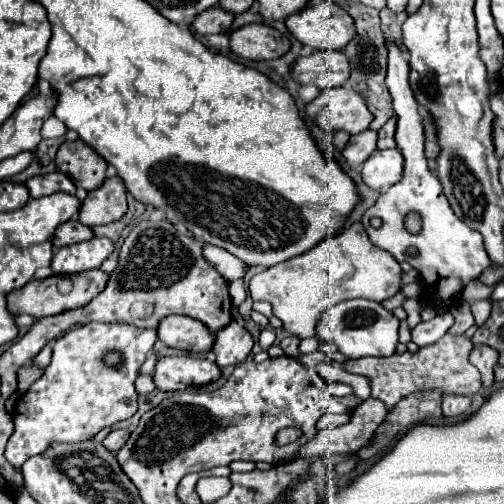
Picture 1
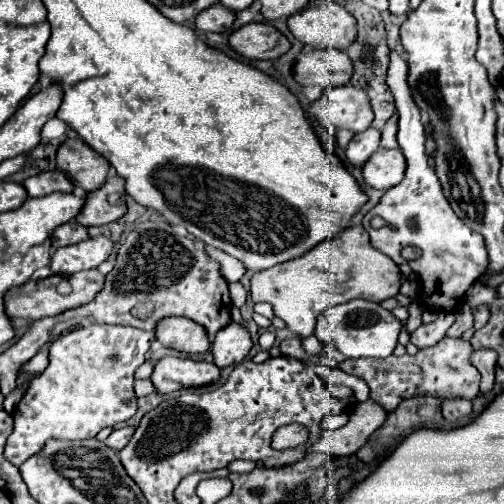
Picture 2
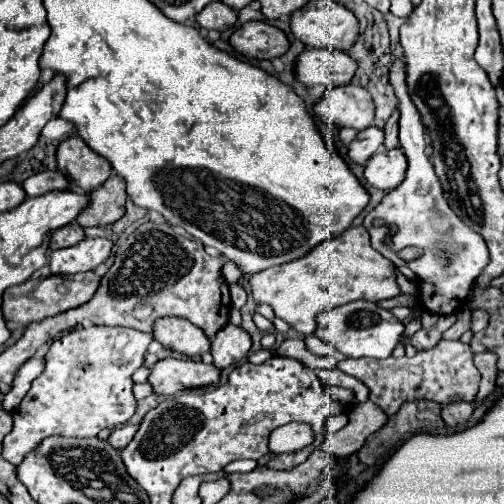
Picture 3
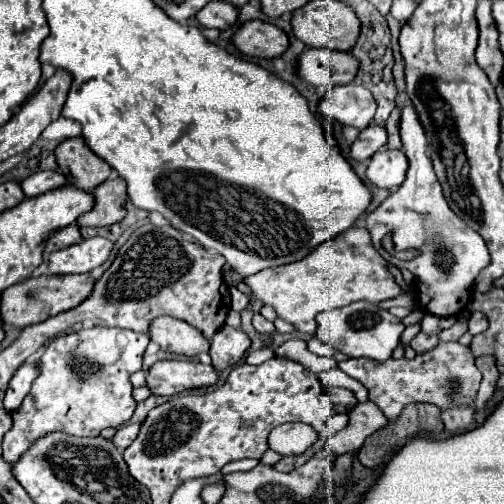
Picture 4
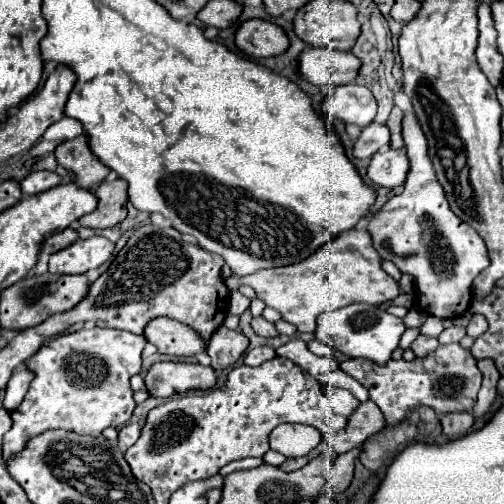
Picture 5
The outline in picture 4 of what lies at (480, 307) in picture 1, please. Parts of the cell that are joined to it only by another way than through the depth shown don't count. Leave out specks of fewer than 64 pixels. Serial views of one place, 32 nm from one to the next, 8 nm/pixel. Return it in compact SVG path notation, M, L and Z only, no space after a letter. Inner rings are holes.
M472 312L472 316L470 316L470 328L468 328L468 332L470 332L472 336L476 336L476 334L484 332L486 328L488 328L488 318L486 318L482 312Z

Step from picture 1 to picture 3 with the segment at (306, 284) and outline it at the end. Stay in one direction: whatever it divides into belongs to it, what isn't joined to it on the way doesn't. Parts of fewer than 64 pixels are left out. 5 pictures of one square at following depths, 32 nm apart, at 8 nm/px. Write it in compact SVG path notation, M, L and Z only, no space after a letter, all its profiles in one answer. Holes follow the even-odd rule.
M352 226L340 236L320 242L320 246L312 248L312 252L300 260L252 274L250 286L254 302L270 304L278 318L304 336L314 334L316 316L328 308L360 298L368 302L380 302L400 294L396 266L370 246L370 236L364 226Z

